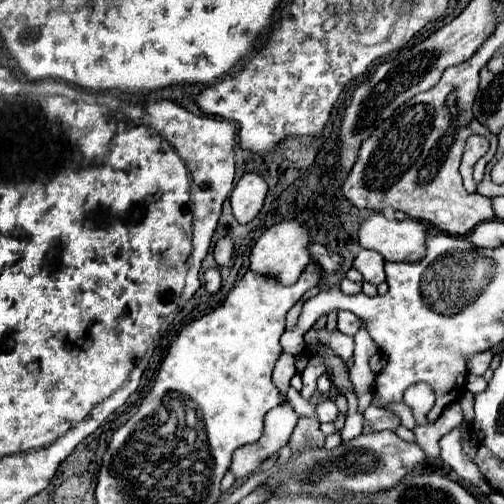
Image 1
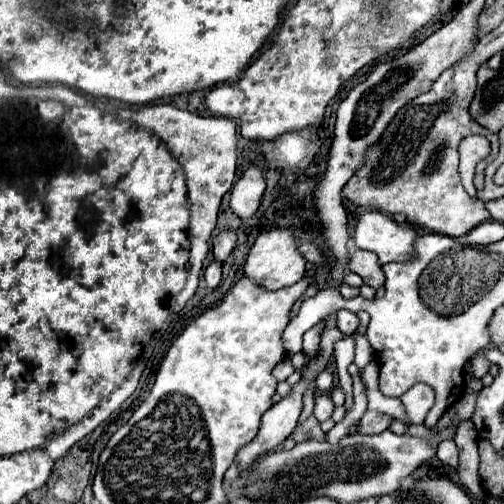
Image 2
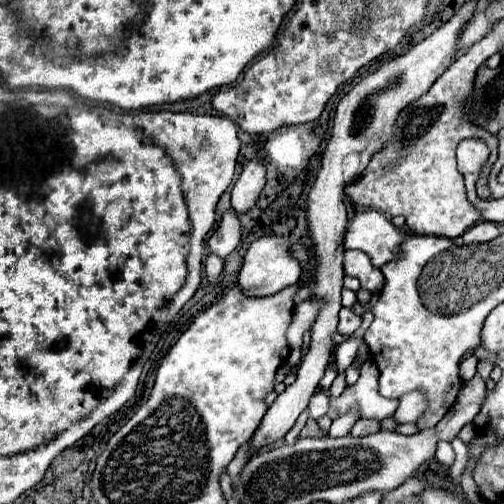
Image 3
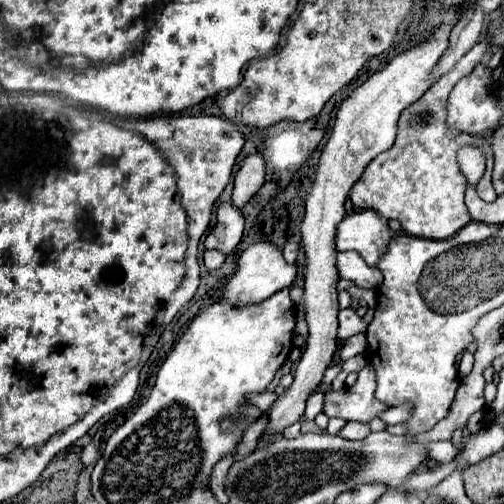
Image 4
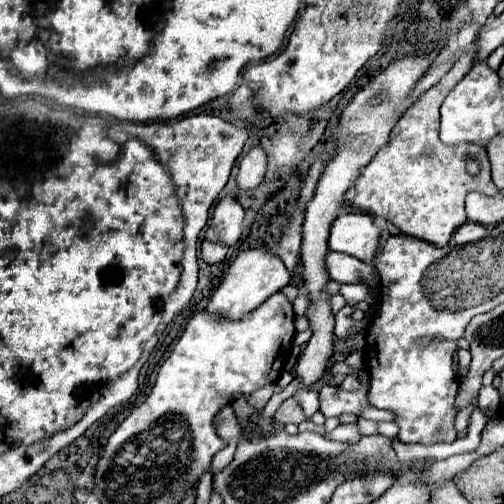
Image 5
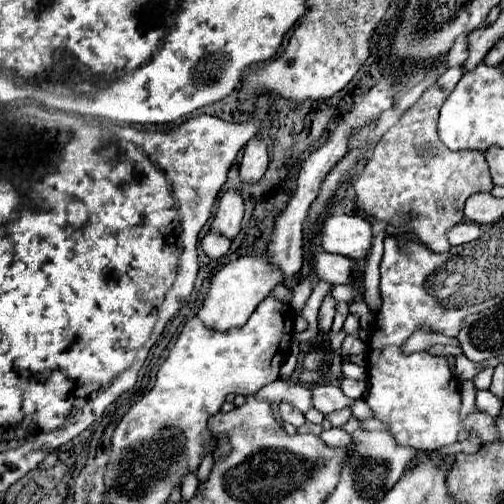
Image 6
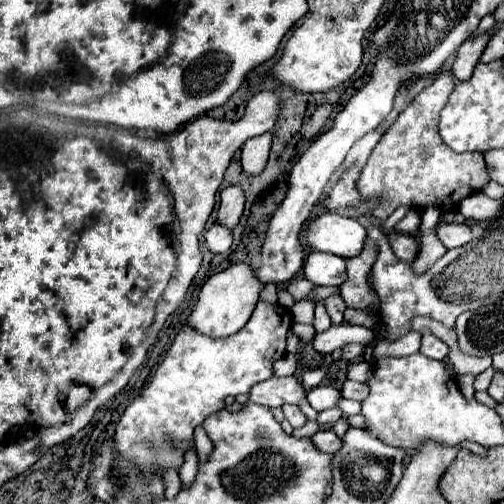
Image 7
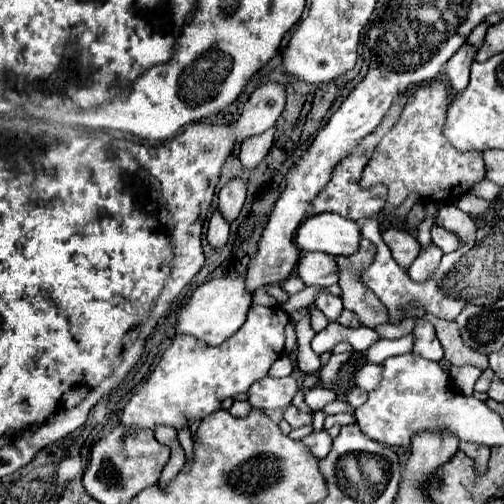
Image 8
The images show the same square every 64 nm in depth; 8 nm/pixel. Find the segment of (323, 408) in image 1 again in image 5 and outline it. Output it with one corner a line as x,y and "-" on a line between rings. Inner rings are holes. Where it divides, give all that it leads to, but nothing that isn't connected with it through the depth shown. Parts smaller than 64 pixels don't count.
302,388
302,390
296,390
292,398
300,404
300,408
302,408
304,414
306,414
306,418
310,418
310,416
318,410
318,392
316,392
316,390

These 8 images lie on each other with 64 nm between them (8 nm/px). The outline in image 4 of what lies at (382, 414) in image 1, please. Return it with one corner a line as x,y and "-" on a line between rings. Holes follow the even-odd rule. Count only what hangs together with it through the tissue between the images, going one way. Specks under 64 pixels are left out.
346,422
346,426
338,432
340,438
346,438
346,440
362,440
364,436
368,436
368,424
362,424
362,422

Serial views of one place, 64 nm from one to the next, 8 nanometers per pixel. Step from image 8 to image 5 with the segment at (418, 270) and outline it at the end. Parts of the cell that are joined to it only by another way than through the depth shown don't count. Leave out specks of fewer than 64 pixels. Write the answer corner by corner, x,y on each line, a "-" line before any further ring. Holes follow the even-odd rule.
472,52
458,60
436,86
424,92
416,100
416,104
412,104
402,114
402,118
390,132
388,144
378,150
378,154
370,160
370,164
356,180
356,208
380,216
398,226
404,234
426,240
440,248
448,246
452,232
468,220
464,212
466,194
478,190
480,194
494,196
498,192
490,178
486,148
476,148
470,144
460,144
460,148
448,148
438,138
440,104
444,96
448,96
448,92
464,76
464,72
468,72
468,68
472,68
-
468,160
480,162
482,170
476,176
468,174

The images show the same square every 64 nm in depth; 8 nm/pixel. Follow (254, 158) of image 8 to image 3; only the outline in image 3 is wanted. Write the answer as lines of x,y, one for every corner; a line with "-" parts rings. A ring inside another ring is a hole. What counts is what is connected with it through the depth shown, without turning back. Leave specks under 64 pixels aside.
250,160
232,188
232,208
238,214
248,212
256,204
264,184
266,184
264,164
260,160

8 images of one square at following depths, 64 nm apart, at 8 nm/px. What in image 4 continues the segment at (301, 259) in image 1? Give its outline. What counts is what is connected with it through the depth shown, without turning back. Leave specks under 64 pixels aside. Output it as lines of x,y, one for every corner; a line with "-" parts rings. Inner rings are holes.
258,242
252,244
250,248
246,248
234,268
232,278
228,280
224,292
220,294
222,302
228,302
234,308
242,308
242,306
250,306
250,304
260,304
266,298
270,298
274,292
290,288
290,284
296,278
296,266
286,264
282,252
270,244
270,242

